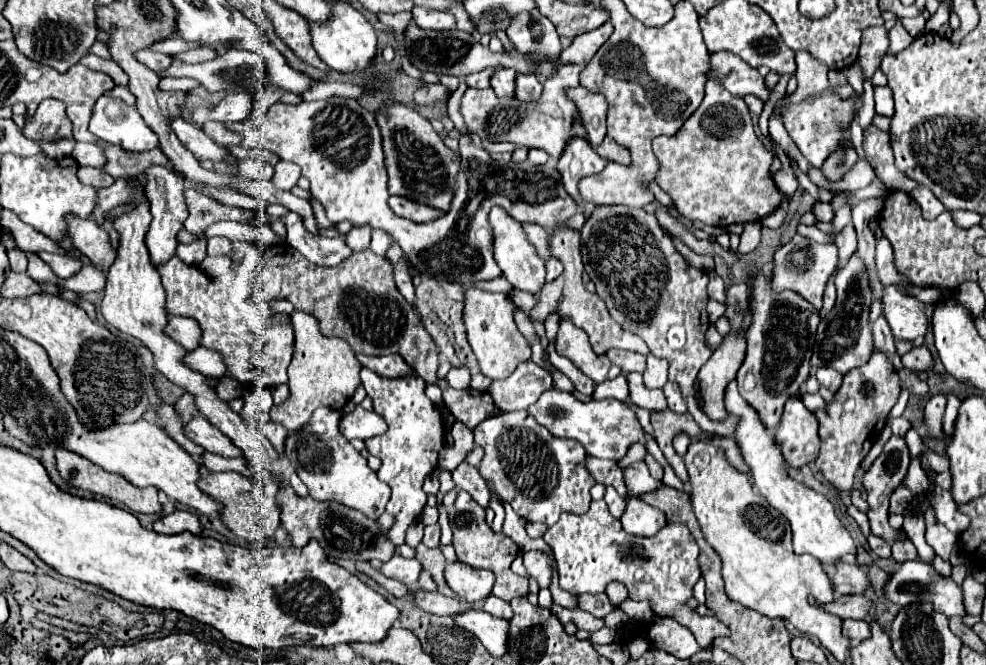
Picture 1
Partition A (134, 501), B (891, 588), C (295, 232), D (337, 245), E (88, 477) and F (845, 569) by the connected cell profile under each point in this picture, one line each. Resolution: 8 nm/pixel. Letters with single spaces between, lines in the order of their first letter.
A E
B
C D
F

